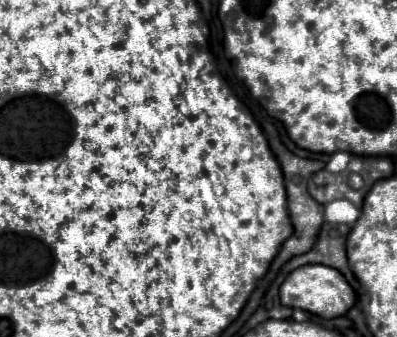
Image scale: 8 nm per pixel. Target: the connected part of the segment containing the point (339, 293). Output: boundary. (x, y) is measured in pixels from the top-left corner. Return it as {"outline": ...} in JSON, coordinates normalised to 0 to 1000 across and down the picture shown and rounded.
{"outline":[[[761,786],[761,792],[741,798],[710,840],[705,887],[710,887],[710,905],[720,905],[720,911],[766,917],[766,923],[806,935],[816,947],[836,947],[836,941],[866,935],[892,905],[897,875],[856,804],[846,804],[826,786]]]}

